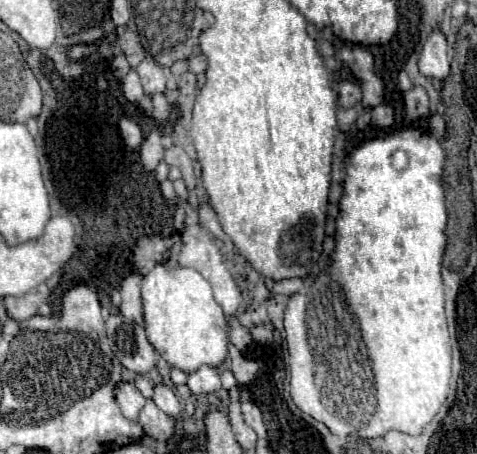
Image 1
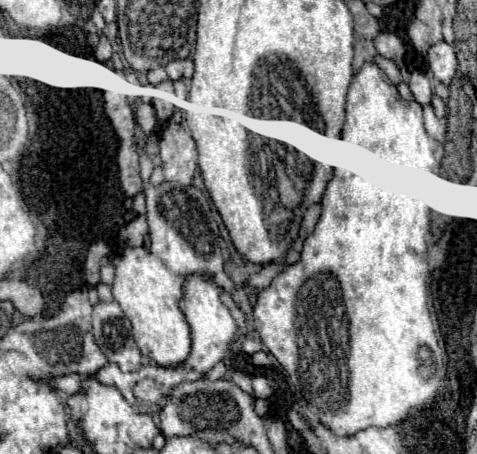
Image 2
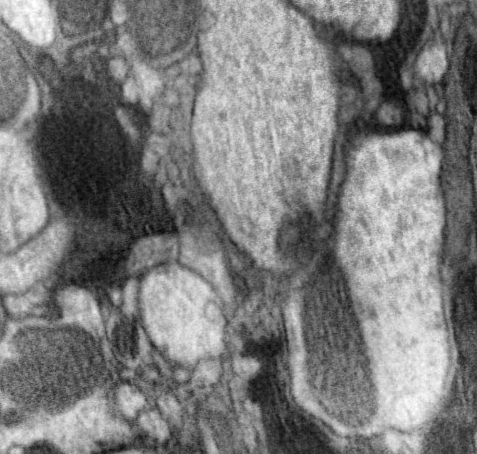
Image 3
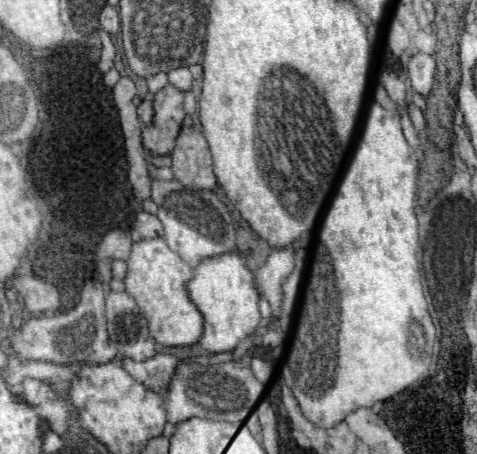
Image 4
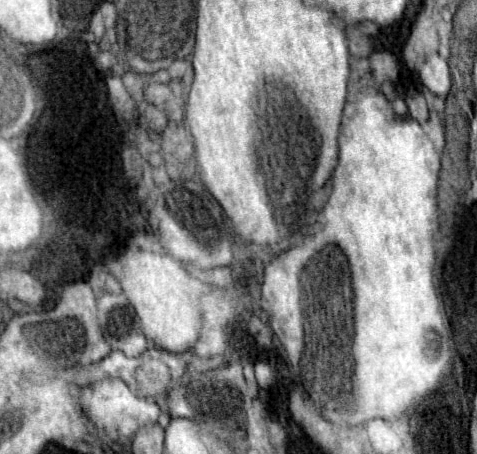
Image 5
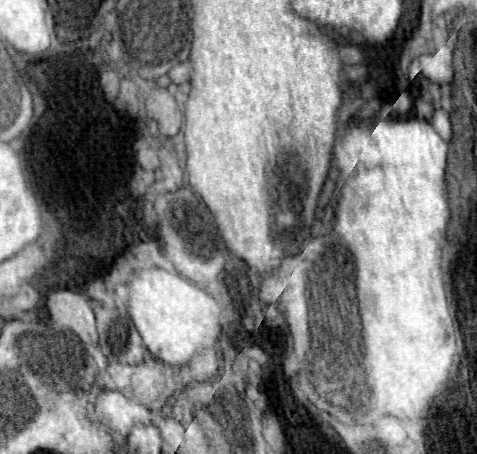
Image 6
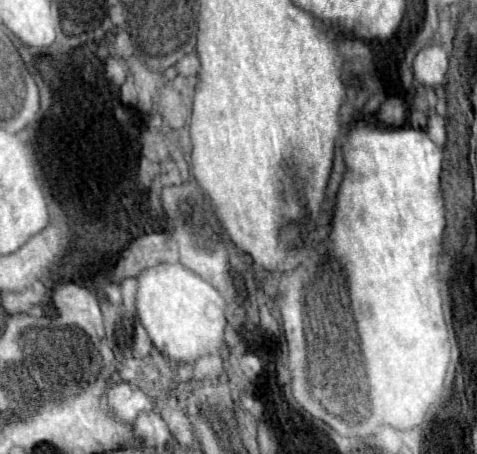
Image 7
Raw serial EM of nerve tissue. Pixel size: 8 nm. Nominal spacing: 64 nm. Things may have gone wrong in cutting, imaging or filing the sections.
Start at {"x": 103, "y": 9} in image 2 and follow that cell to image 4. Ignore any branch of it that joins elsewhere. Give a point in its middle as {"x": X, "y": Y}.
{"x": 109, "y": 21}

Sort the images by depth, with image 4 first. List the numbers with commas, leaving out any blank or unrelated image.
4, 2, 5, 6, 7, 3, 1

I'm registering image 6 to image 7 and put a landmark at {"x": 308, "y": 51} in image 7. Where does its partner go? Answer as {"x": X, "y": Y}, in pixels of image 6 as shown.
{"x": 303, "y": 58}

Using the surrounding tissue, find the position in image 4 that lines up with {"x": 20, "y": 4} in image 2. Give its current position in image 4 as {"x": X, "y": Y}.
{"x": 24, "y": 23}

